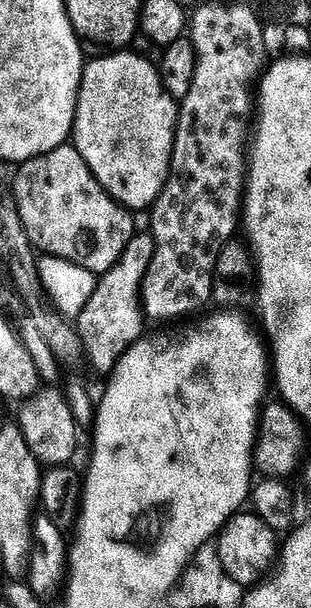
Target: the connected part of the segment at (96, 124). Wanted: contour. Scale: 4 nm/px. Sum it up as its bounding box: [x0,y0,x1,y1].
[74,50,180,210]

